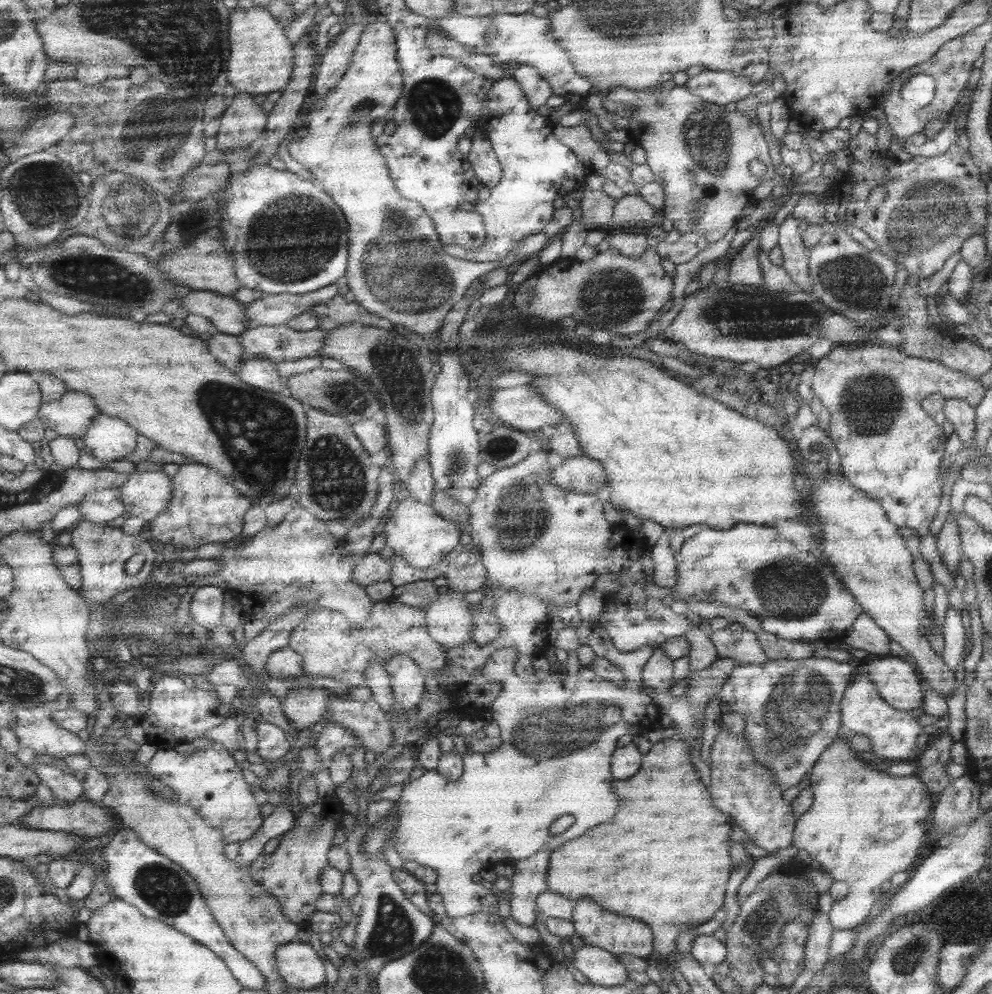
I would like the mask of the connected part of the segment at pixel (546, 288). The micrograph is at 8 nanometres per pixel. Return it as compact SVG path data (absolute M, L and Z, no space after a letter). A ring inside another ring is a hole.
M614 248L587 261L577 261L568 268L555 271L544 265L536 274L517 285L514 307L522 316L540 318L544 322L572 317L586 321L592 330L607 330L628 337L647 329L657 313L671 299L673 278L662 268L662 258L648 248L640 256L629 257Z

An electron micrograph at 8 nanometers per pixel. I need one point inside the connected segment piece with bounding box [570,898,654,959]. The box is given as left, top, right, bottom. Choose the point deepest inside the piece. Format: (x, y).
(621, 936)

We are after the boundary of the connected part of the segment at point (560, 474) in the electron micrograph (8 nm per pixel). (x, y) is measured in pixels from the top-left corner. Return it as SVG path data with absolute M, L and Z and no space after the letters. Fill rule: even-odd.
M584 455L573 456L572 458L566 458L562 465L553 469L551 481L557 487L570 492L577 492L581 495L596 495L598 490L606 484L605 468L597 460L592 460Z

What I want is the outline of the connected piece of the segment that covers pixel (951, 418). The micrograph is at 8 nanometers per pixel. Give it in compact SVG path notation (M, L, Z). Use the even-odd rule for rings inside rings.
M949 398L943 408L946 420L952 425L953 432L959 436L964 448L974 447L975 408L965 400Z

